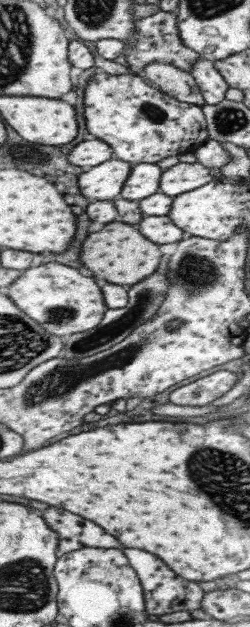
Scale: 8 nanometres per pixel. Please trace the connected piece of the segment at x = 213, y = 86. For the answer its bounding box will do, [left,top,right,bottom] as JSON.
[191,59,229,105]

